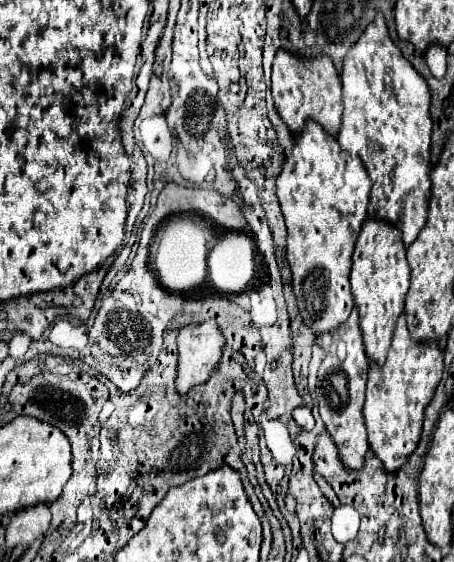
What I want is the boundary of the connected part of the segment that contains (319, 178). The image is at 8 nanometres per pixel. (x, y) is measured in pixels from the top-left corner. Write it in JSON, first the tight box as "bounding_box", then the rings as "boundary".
{"bounding_box":[276,119,372,335],"boundary":[[[308,119],[304,129],[296,133],[294,149],[290,157],[286,157],[282,171],[276,177],[276,195],[278,195],[286,229],[288,229],[286,259],[292,271],[292,287],[298,301],[298,309],[304,323],[316,335],[336,329],[336,325],[348,319],[348,313],[354,307],[348,277],[350,277],[352,251],[354,251],[360,225],[366,217],[370,216],[368,213],[370,191],[372,191],[372,181],[358,153],[354,153],[352,149],[340,149],[334,135],[326,133],[316,121]]]}

